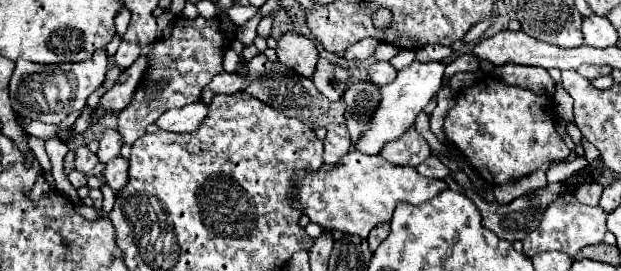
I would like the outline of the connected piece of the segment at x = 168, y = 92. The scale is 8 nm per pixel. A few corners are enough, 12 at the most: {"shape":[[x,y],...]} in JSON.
{"shape":[[178,16],[156,40],[130,104],[124,144],[166,110],[200,100],[230,38],[218,18]]}

